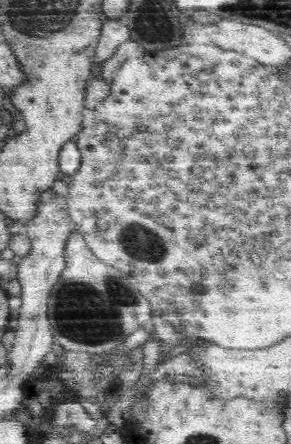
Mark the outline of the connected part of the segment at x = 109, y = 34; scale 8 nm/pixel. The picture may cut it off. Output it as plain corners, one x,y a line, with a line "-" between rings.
106,19
106,23
102,25
100,38
95,49
93,59
95,73
99,71
100,64
114,55
118,45
130,39
130,32
119,19

